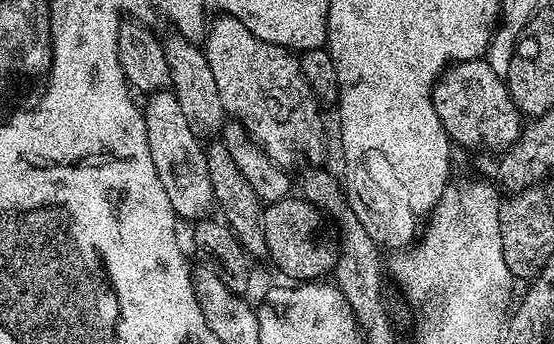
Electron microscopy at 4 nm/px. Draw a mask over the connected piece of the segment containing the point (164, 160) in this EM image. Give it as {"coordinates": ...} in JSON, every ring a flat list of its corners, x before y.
{"coordinates":[[158,91,148,94,144,102,143,112,145,126,147,127,147,147,151,147,151,160,155,162,155,171,159,171,159,183,163,183,163,191,167,191,167,199,171,199,171,207,177,212,182,222,196,223,210,216,209,208,213,209,213,188,211,187,211,175,207,175,207,159,205,158,206,146,201,145,202,138,194,132,187,115,183,115,183,109,179,100,172,91]]}

